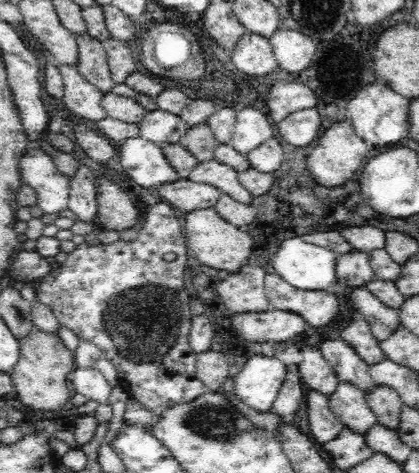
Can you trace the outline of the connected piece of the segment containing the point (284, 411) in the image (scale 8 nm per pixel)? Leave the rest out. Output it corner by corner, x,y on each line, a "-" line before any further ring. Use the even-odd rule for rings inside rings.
295,364
288,365
285,381
273,404
273,411
280,418
292,418
303,401
305,393
303,393
303,382
299,376
299,370
296,369

